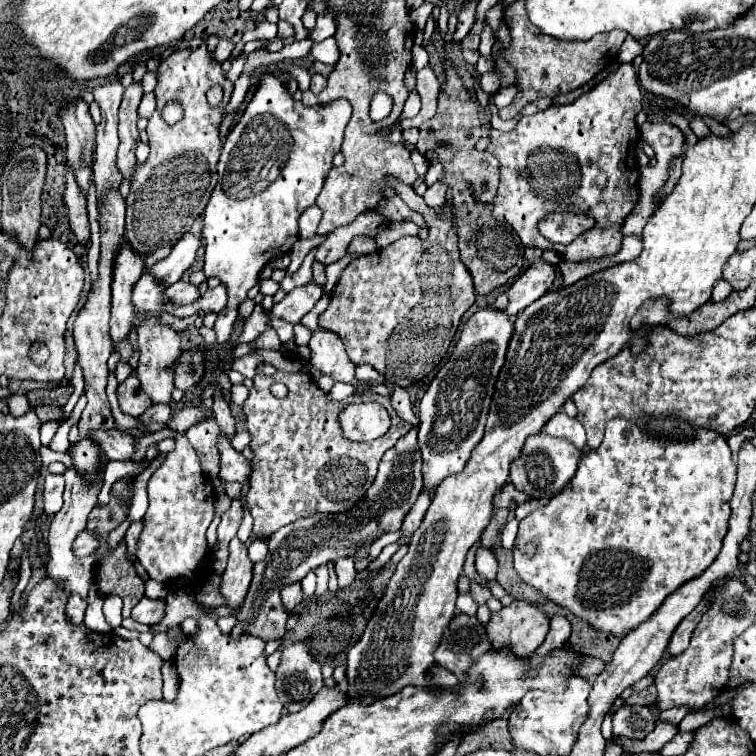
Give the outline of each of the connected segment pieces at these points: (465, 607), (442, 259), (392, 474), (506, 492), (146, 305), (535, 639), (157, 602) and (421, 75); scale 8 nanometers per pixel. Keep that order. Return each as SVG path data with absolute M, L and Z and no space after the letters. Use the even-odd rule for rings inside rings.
M467 593L458 596L456 608L459 612L472 616L476 614L478 605L474 602L471 595Z
M390 177L386 181L390 187L396 189L398 197L410 209L420 211L420 215L428 223L430 235L424 241L420 237L402 237L402 239L390 243L388 247L378 249L376 253L352 259L346 265L346 269L342 271L342 275L330 295L330 305L320 315L318 323L320 323L320 327L330 329L342 337L346 353L352 363L356 363L356 365L368 363L388 383L408 387L408 385L424 379L446 355L446 351L456 335L456 329L460 325L460 319L474 305L476 295L474 295L472 275L460 261L458 239L456 239L456 231L452 227L452 213L448 213L446 219L440 219L438 211L428 207L424 203L424 199L420 195L416 195L416 191L410 185L398 181L396 177Z
M412 427L394 447L390 447L384 453L376 481L368 491L366 499L362 499L356 505L356 511L300 519L296 523L282 527L280 531L276 531L276 535L272 535L272 539L268 539L268 557L262 563L254 565L254 577L244 601L250 603L250 607L244 605L242 609L248 611L238 613L238 623L230 631L232 637L238 637L242 633L260 637L264 641L282 639L286 633L288 613L280 603L280 591L286 585L300 583L306 577L306 573L314 571L318 565L352 555L352 547L356 547L356 543L364 543L364 539L380 537L388 531L400 529L406 511L412 507L418 493L422 491L422 457L416 435L418 427Z
M506 483L500 493L494 497L494 511L500 509L500 507L506 507L506 509L516 509L520 503L528 501L528 495L524 495L522 491L516 491L512 487L512 483Z
M144 273L132 289L132 305L136 311L164 313L164 299L160 299L160 295L164 295L164 287L160 287L152 275Z
M512 601L500 613L492 613L486 625L492 649L510 649L516 657L530 657L548 633L548 617L528 601Z
M144 597L132 609L132 617L136 621L140 621L140 623L146 623L146 625L160 623L164 619L164 613L166 613L166 599L150 599L150 597Z
M424 67L418 71L418 85L416 85L416 91L422 99L422 109L416 117L412 119L404 119L400 121L400 127L402 129L408 129L408 127L420 127L426 119L434 117L436 113L436 103L438 103L438 93L440 93L442 85L438 83L432 67Z

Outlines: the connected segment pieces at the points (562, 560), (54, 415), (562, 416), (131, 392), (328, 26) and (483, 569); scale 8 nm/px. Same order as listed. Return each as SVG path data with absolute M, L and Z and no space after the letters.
M612 419L606 427L606 435L604 435L604 441L600 443L600 447L590 449L582 457L580 467L578 467L576 475L572 477L572 483L568 483L568 487L564 487L564 491L560 491L560 495L554 495L544 507L536 509L534 513L530 513L526 519L520 521L520 531L518 531L514 547L512 547L514 569L518 571L518 575L524 583L538 589L550 601L568 609L578 619L584 619L596 631L604 631L604 633L622 637L622 635L630 633L632 629L636 629L646 619L650 619L650 615L662 605L662 601L670 593L674 593L682 583L686 583L694 575L700 575L704 571L704 567L708 567L716 559L716 555L720 553L720 547L722 547L722 539L728 531L728 517L730 517L728 501L734 491L736 473L738 473L738 465L730 453L726 437L716 435L716 431L700 431L700 439L696 439L696 443L656 443L656 439L652 439L652 435L644 435L644 431L638 427L632 427L632 423L624 423L624 419Z
M40 405L40 407L36 407L36 413L38 413L38 417L40 417L40 421L42 421L42 423L52 421L52 419L62 421L62 409L60 409L60 407L48 407L48 405Z
M558 411L558 413L544 425L544 433L552 435L552 437L568 439L568 441L574 443L580 451L586 447L586 431L584 431L584 427L582 427L576 419L570 419L564 411Z
M134 373L124 383L118 385L116 395L118 395L120 409L132 417L138 417L152 405L152 403L148 403L148 397L144 395L144 391L140 391L140 381L136 379Z
M324 11L324 13L320 13L320 15L316 17L316 25L314 25L314 29L310 31L308 39L312 39L314 43L320 43L320 41L324 41L326 37L332 37L334 33L336 33L336 23L334 23L334 19L332 19L332 13L330 13L330 11Z
M478 549L476 551L476 571L484 577L484 579L494 579L496 571L498 571L498 563L492 555L490 549Z

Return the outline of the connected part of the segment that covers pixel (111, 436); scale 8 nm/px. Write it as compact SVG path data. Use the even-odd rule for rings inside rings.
M112 429L108 435L100 435L100 445L104 447L104 453L108 459L120 459L120 461L132 461L132 455L136 451L136 439L128 431Z

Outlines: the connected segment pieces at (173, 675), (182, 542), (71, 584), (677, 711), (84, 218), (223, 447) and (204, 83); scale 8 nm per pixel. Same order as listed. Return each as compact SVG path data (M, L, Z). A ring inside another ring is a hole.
M164 661L162 675L164 675L164 699L174 701L178 693L178 673L172 661Z
M180 405L172 411L168 427L178 431L176 449L166 455L164 463L152 473L148 481L148 511L144 515L144 529L138 539L138 561L146 573L156 581L176 579L180 585L194 585L204 575L208 563L206 529L214 515L214 487L204 477L196 451L184 439L184 431L198 421L210 419L212 411L202 413L194 405Z
M74 465L66 469L64 473L64 479L66 479L66 491L64 491L64 505L62 509L52 517L52 523L50 523L50 531L48 531L48 561L46 561L46 573L48 577L56 579L62 587L62 591L66 595L80 595L82 599L88 597L88 591L90 591L90 585L92 585L92 567L94 567L94 559L90 557L84 557L84 559L78 559L72 551L72 543L76 539L76 535L80 531L84 531L86 527L86 519L90 515L90 511L94 509L96 505L96 491L84 491L84 483L80 483L80 479L76 479L76 469Z
M675 707L661 712L659 720L678 725L688 713L689 709L687 707Z
M66 167L66 191L64 191L64 205L66 205L66 217L68 223L78 237L80 243L86 243L90 239L90 227L88 227L88 215L86 215L86 201L84 195L80 195L80 189L74 181L72 171Z
M226 435L216 439L216 447L220 451L220 479L248 483L248 459L232 449Z
M206 43L196 51L176 51L168 55L156 71L158 83L154 89L156 111L148 119L148 139L150 139L150 157L146 163L136 167L130 195L126 199L126 215L134 221L136 227L126 227L126 237L138 251L150 255L158 245L174 245L198 215L204 211L210 193L216 185L216 163L220 155L218 129L222 121L222 109L228 103L232 93L232 83L222 75L220 65L212 65L212 53L208 53ZM214 85L224 89L224 99L218 107L212 107L206 101L206 91ZM178 101L184 109L182 121L168 125L162 119L162 109L166 103Z

